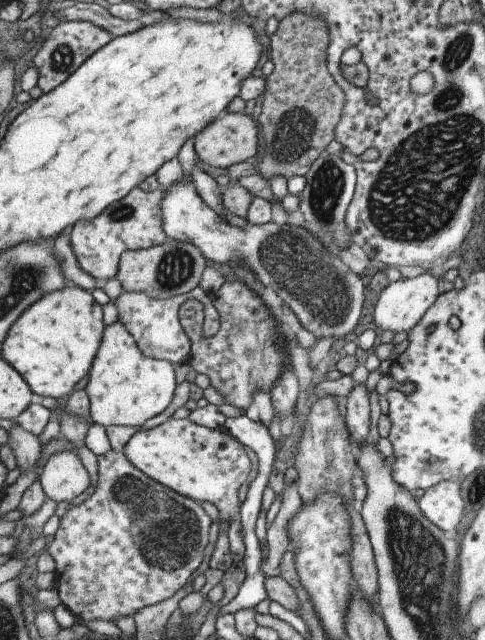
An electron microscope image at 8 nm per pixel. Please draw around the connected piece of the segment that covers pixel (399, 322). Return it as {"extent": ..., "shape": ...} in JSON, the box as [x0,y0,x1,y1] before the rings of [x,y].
{"extent":[372,273,439,335],"shape":[[[420,273],[411,279],[400,279],[389,282],[376,299],[372,313],[372,323],[382,331],[389,330],[395,335],[399,332],[408,333],[424,315],[424,312],[439,296],[438,281],[430,273]]]}

